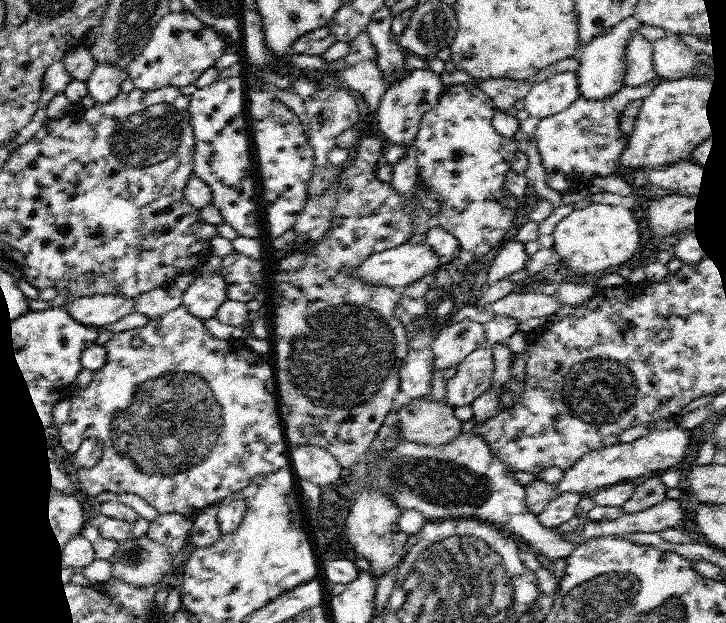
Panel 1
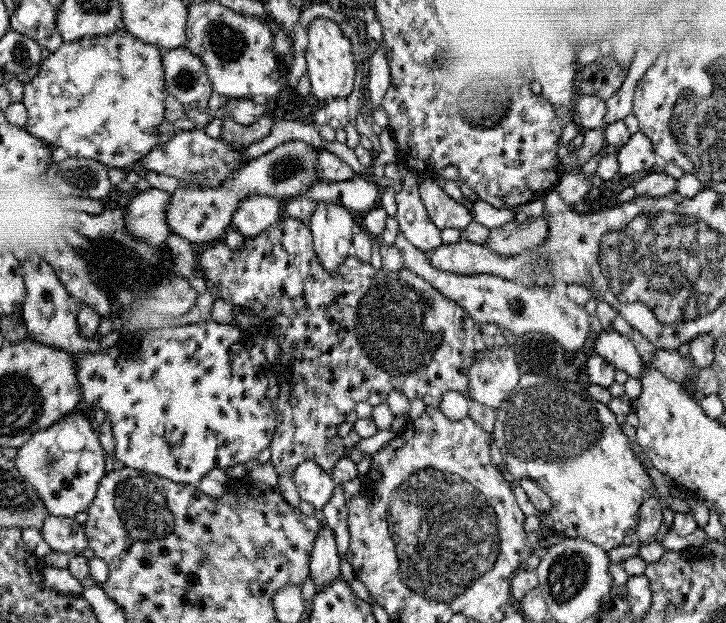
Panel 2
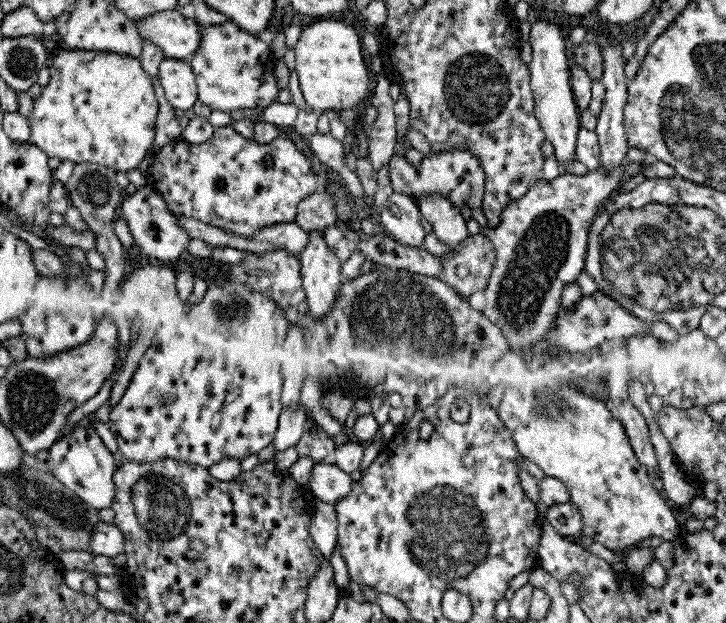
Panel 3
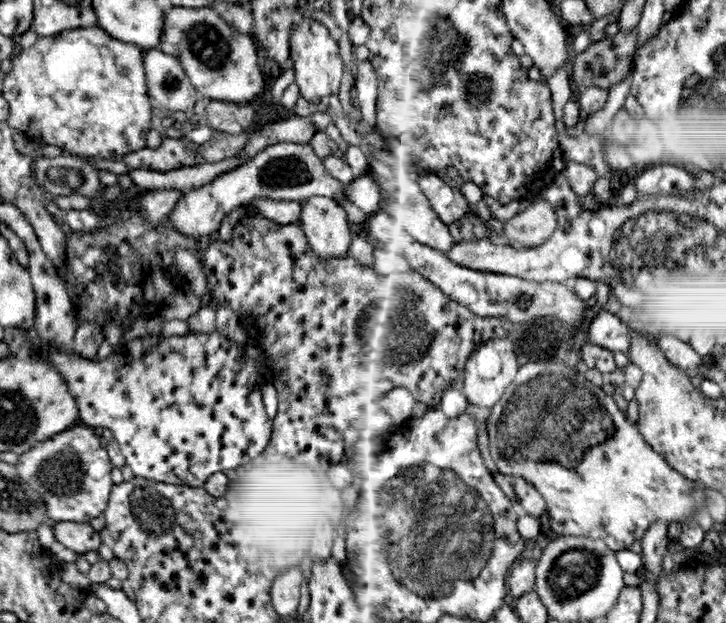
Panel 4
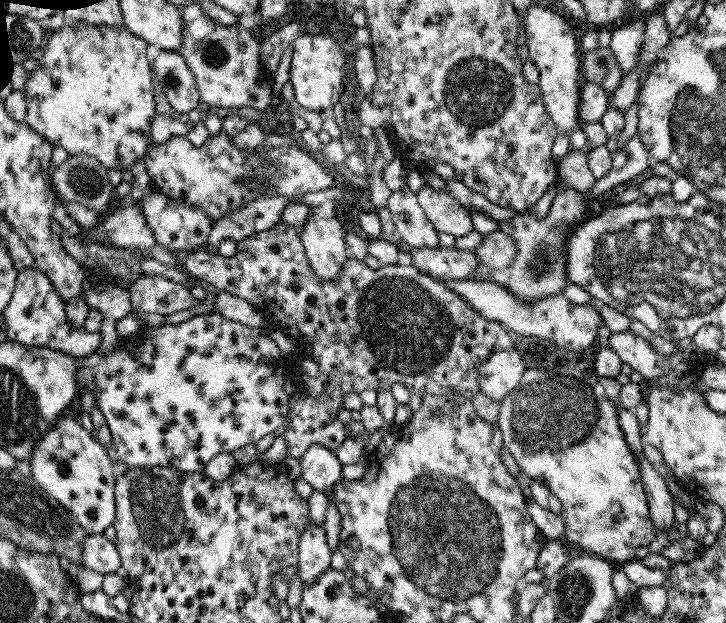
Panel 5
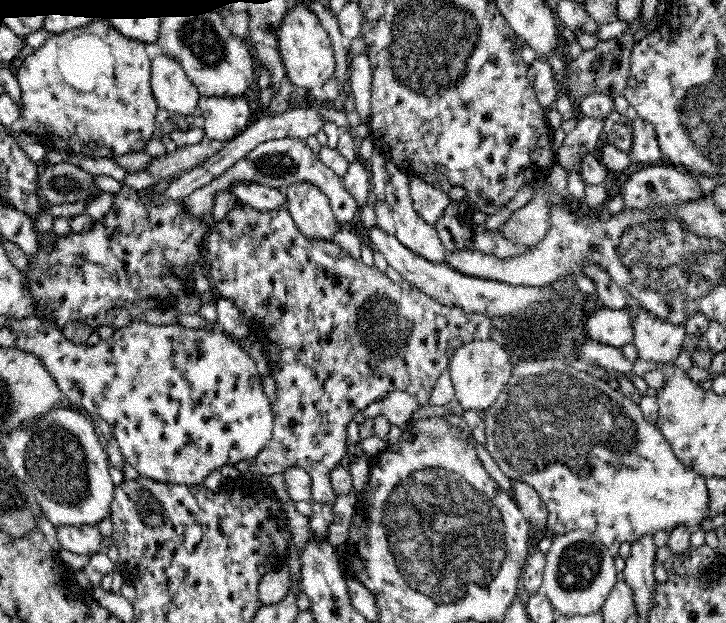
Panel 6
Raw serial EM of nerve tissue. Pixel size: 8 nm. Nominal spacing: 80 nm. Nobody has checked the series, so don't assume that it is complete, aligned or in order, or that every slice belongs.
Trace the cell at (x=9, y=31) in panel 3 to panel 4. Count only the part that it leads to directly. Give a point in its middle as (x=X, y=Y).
(x=13, y=15)

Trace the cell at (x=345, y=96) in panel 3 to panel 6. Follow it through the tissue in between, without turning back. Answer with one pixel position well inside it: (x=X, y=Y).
(x=306, y=54)

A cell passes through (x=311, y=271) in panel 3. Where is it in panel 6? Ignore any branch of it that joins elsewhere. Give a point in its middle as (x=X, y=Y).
(x=310, y=208)

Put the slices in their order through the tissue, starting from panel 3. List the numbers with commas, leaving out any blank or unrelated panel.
3, 1, 5, 2, 4, 6

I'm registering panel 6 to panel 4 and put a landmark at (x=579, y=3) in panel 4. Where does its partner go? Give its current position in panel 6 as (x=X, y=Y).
(x=577, y=5)

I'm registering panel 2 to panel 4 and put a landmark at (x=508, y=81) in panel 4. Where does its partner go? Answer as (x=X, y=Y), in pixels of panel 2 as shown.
(x=513, y=95)

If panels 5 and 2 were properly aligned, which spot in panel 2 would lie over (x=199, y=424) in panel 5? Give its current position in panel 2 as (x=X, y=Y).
(x=194, y=434)

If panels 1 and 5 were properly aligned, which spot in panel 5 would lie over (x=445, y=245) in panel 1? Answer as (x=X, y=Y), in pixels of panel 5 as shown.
(x=311, y=212)

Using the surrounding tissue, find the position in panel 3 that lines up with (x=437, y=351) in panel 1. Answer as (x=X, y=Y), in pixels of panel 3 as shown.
(x=409, y=238)

